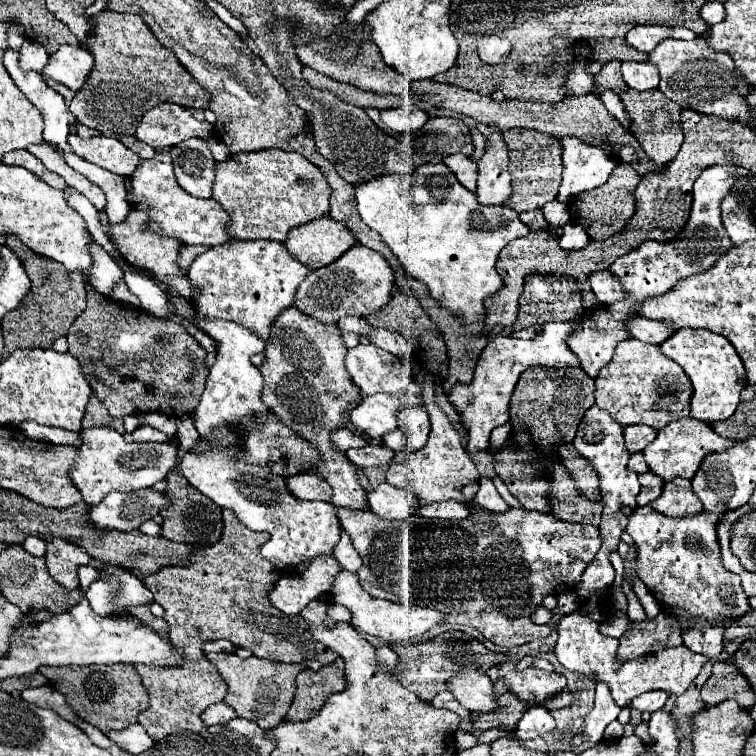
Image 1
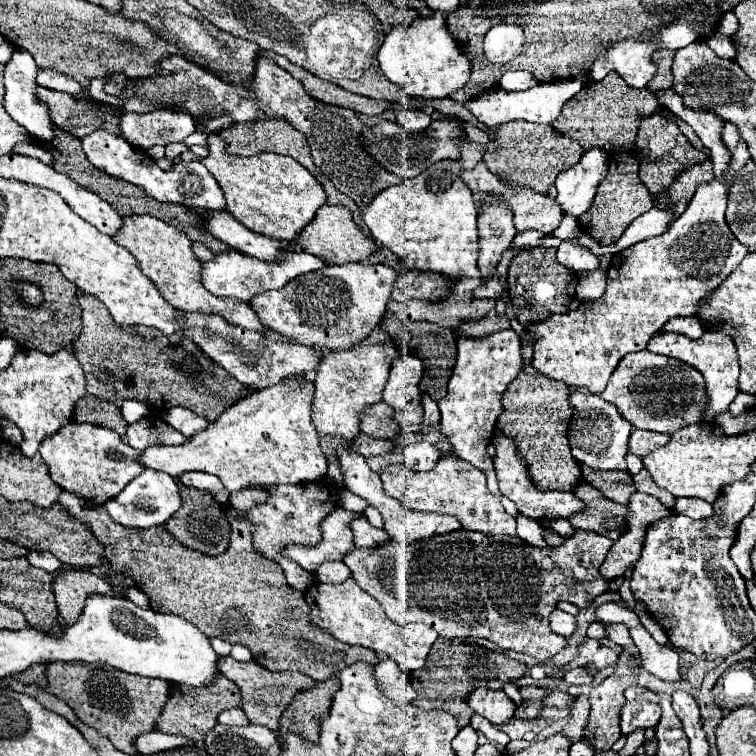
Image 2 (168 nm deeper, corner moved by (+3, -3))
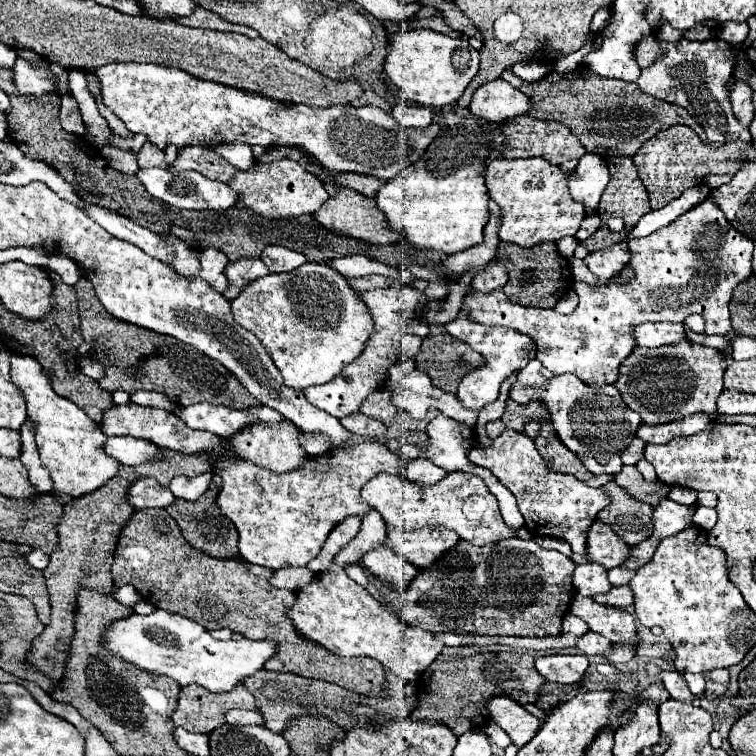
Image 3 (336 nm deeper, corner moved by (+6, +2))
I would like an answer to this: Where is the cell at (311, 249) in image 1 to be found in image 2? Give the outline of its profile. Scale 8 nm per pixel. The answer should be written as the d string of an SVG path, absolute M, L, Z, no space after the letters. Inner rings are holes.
M324 204L318 210L314 220L298 234L296 244L304 252L318 256L326 264L346 264L346 262L358 262L358 260L362 262L374 250L378 250L378 244L372 242L368 236L364 236L364 232L352 222L350 210L346 210L342 206L330 206L330 204Z

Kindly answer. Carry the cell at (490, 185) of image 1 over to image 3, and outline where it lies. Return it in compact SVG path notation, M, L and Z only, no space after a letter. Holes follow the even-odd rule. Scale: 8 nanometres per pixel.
M487 263L487 267L473 277L471 287L481 291L481 293L491 293L491 291L497 291L497 289L503 289L505 283L507 283L505 267L495 265L495 263Z

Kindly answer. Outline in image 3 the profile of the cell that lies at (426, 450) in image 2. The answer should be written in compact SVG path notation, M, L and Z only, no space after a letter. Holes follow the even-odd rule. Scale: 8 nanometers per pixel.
M413 461L413 463L407 463L407 479L417 483L417 485L423 485L423 487L429 487L429 485L435 485L439 483L447 473L441 471L441 467L429 463L429 461Z

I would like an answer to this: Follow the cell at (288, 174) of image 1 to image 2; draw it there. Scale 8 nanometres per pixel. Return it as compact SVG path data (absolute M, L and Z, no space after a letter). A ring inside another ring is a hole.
M218 134L208 136L208 148L210 154L202 158L202 164L220 184L226 198L226 210L256 234L278 242L290 242L308 226L308 222L312 222L316 210L326 204L326 192L320 182L300 162L288 156L268 152L248 158L228 156Z

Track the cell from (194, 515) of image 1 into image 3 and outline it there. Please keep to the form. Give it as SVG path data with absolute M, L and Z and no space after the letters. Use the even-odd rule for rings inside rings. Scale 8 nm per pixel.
M213 485L209 491L205 491L197 501L181 501L175 499L173 505L167 507L167 513L177 521L177 525L183 531L183 537L189 545L193 545L195 549L203 551L209 557L215 559L231 559L231 557L239 557L237 555L237 529L233 525L233 521L229 521L217 507L217 493L219 489Z

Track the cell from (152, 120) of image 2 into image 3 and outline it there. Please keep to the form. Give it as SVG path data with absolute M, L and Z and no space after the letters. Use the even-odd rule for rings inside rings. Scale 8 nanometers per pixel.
M17 57L17 63L13 67L13 83L21 95L43 95L43 93L55 93L55 83L51 77L51 71L43 65L31 65L25 59Z

